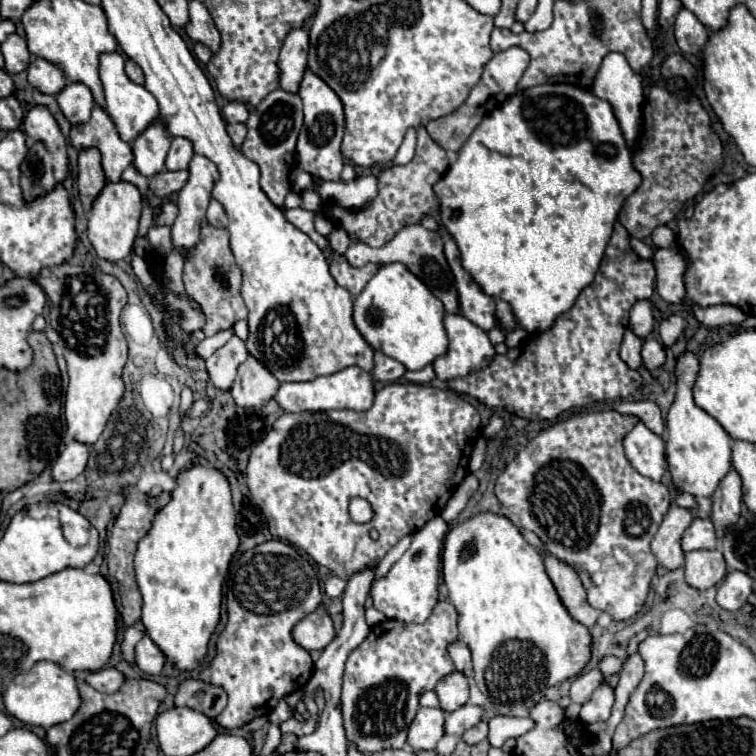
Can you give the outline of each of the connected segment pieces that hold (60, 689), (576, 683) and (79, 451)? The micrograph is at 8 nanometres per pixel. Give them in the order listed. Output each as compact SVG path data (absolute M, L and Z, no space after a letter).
M38 661L30 671L16 675L4 691L4 705L8 715L28 725L40 725L40 727L52 727L56 723L72 719L80 703L82 699L74 675L52 661Z
M592 669L592 671L586 671L582 675L578 675L574 681L572 681L572 687L570 687L570 699L574 703L586 703L592 695L592 691L602 683L602 673L600 669Z
M70 441L52 467L52 479L70 481L86 469L86 463L88 463L88 445L80 441Z

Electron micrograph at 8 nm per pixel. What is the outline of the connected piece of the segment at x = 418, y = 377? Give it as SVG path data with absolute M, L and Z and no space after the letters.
M427 365L418 371L407 371L403 378L407 382L415 382L418 384L429 383L435 378L435 372L432 365Z

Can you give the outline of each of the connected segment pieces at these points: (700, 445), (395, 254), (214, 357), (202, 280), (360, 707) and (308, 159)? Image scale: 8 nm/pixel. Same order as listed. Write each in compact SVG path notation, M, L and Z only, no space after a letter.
M684 351L676 361L676 397L666 417L666 461L672 473L676 489L692 493L698 501L696 517L708 517L712 509L712 493L718 481L730 469L730 445L732 439L724 427L706 411L702 411L692 399L692 387L700 369L700 357L692 351Z
M406 225L390 243L386 243L380 249L368 247L364 243L352 243L348 251L344 253L348 263L352 267L364 267L366 263L392 263L400 261L404 263L442 303L446 313L460 313L460 303L458 303L458 289L454 283L454 275L446 263L444 251L442 251L442 237L434 231L424 229L422 225Z
M234 335L226 345L222 345L220 349L216 349L206 359L206 367L208 367L208 373L210 373L210 381L218 389L228 391L232 387L232 383L234 383L238 365L244 363L246 357L248 357L248 351L246 351L244 341L240 341Z
M204 223L198 245L186 255L186 261L184 261L182 277L184 277L186 293L202 307L202 311L206 315L204 333L208 337L222 329L230 329L236 321L246 319L246 315L248 315L244 299L240 295L242 271L234 261L228 239L230 239L228 229L220 229L220 227L212 227L208 223Z
M436 603L428 621L414 625L396 619L374 625L358 649L346 661L342 685L342 713L346 739L362 753L402 749L408 727L418 711L420 695L434 689L438 679L454 671L446 645L458 639L456 609L452 603Z
M310 69L304 73L298 93L302 95L302 101L304 101L304 125L296 145L298 167L310 175L320 175L324 181L340 181L340 173L344 167L344 155L340 149L344 127L346 127L344 105L340 97L328 87L328 83L324 83Z

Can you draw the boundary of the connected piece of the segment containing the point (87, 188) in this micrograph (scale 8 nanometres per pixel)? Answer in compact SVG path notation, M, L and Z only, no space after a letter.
M88 147L78 153L78 191L86 211L92 207L98 191L102 191L106 183L100 161L102 157L96 147Z

